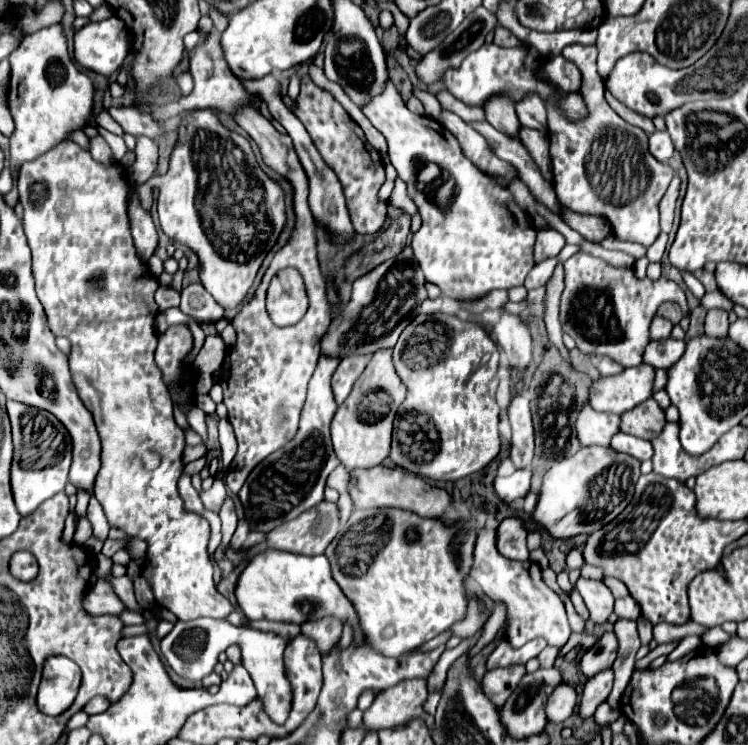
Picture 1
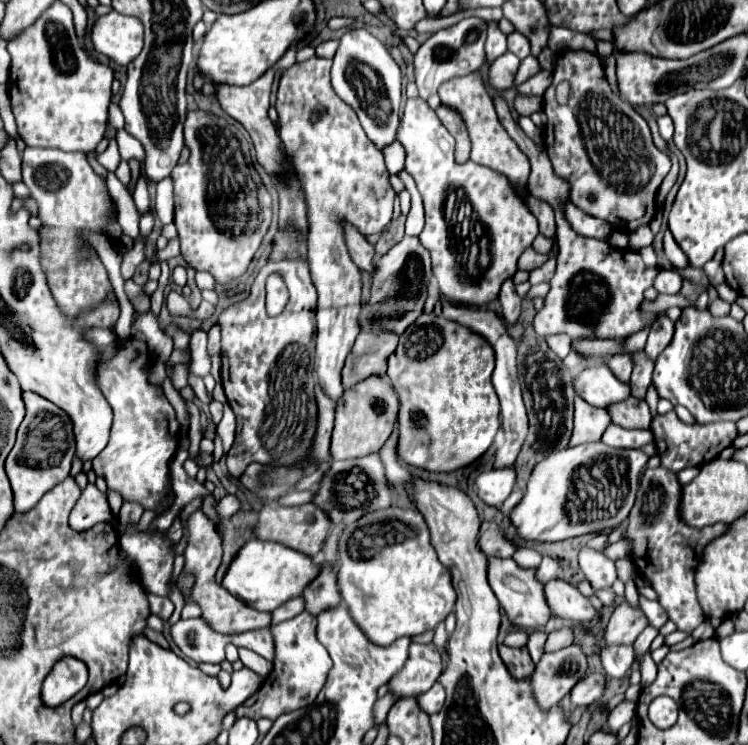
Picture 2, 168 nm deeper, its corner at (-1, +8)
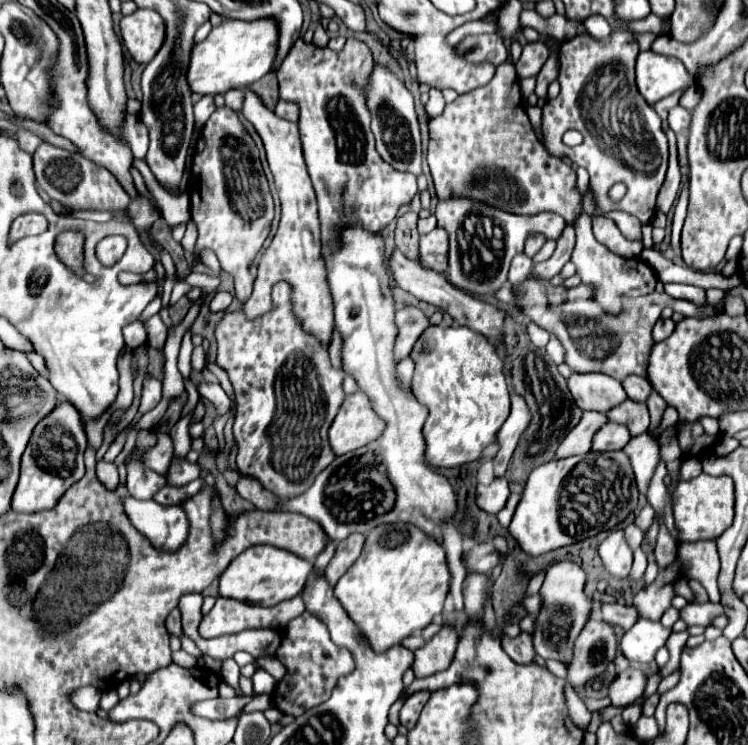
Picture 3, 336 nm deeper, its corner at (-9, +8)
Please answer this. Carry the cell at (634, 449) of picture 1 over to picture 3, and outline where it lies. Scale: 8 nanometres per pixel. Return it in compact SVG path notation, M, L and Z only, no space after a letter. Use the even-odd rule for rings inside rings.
M609 422L609 424L605 424L605 426L595 434L591 450L595 450L595 452L623 450L623 446L625 446L629 440L631 440L631 434L627 432L627 428L623 428L623 424Z

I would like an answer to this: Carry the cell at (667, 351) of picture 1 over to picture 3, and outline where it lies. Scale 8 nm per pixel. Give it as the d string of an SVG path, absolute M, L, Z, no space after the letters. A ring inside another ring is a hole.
M669 318L669 320L659 320L659 322L655 324L655 328L653 328L653 338L655 338L655 342L663 342L667 336L671 336L673 328L675 328L675 322L673 322L671 318Z

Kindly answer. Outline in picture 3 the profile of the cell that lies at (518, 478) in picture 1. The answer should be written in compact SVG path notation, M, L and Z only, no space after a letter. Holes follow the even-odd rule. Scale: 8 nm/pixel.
M495 478L487 486L483 486L483 484L477 486L477 506L485 512L497 514L505 506L509 494L511 494L511 490L509 490L507 478Z

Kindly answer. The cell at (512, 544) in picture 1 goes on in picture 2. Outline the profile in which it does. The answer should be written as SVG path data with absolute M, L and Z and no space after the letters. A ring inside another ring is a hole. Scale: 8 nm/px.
M489 528L485 534L481 534L479 548L485 556L495 556L495 558L511 558L517 550L513 542L501 536L499 528Z

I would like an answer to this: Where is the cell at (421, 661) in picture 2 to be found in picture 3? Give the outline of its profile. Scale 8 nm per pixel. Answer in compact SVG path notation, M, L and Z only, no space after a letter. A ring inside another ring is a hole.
M443 626L439 634L435 634L425 646L415 650L413 672L415 678L427 678L435 672L443 672L449 668L455 648L457 648L457 632L449 626Z

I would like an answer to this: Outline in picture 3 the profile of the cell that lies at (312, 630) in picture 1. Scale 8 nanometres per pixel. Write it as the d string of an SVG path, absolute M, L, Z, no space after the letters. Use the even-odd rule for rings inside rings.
M351 534L351 536L347 536L347 538L343 538L343 540L337 542L335 556L333 556L333 560L329 562L329 566L325 570L327 582L331 586L335 586L337 580L355 564L355 560L361 554L363 542L365 542L365 536L363 534Z

